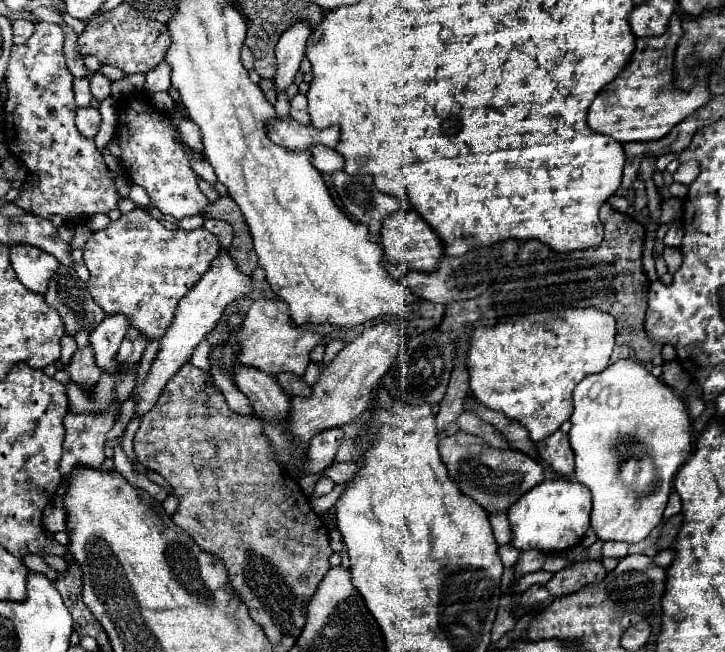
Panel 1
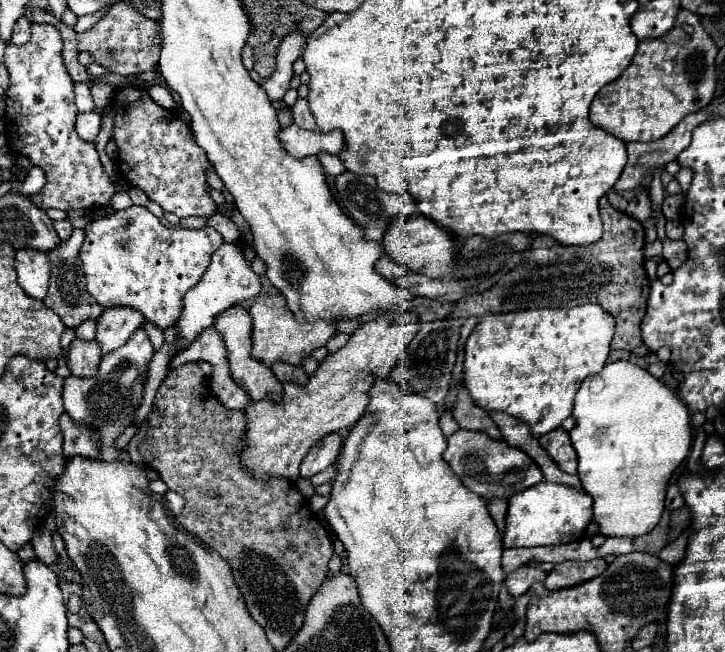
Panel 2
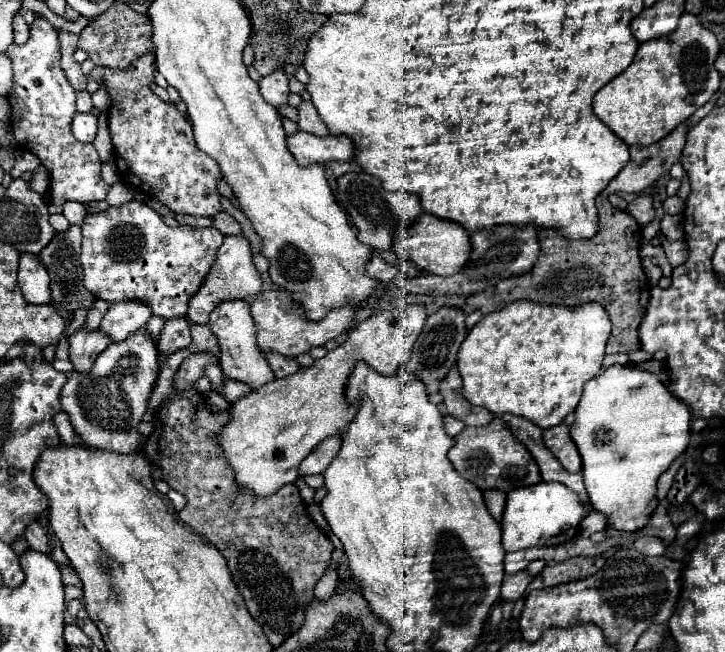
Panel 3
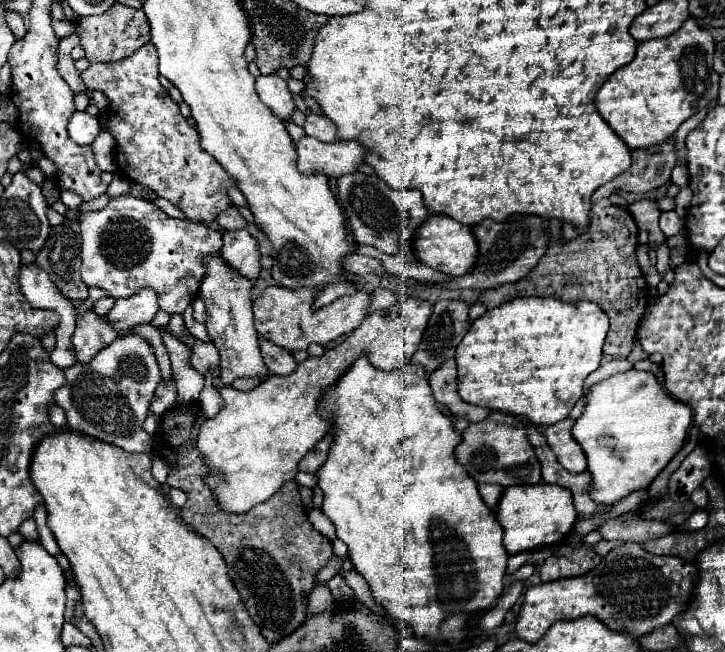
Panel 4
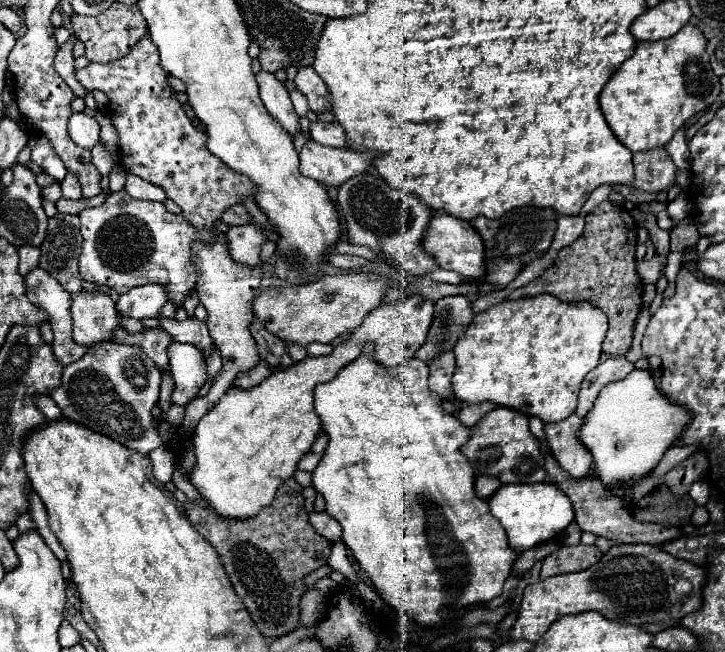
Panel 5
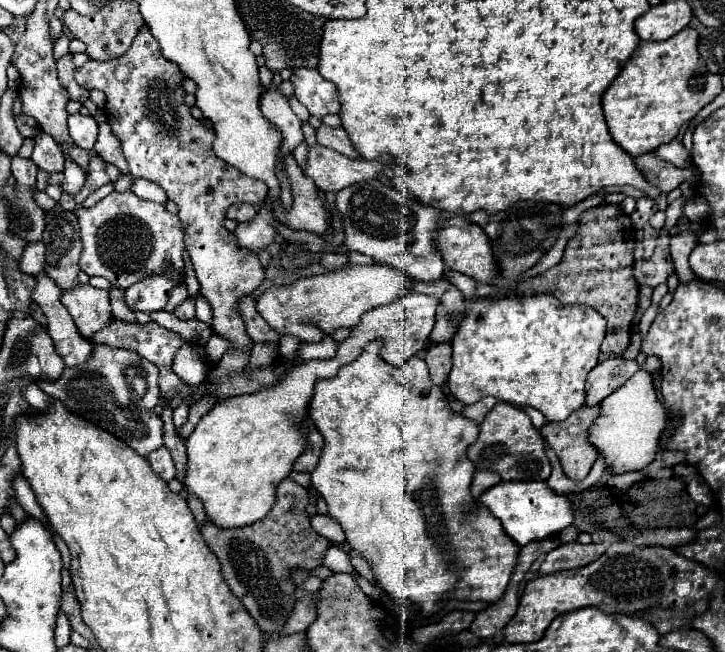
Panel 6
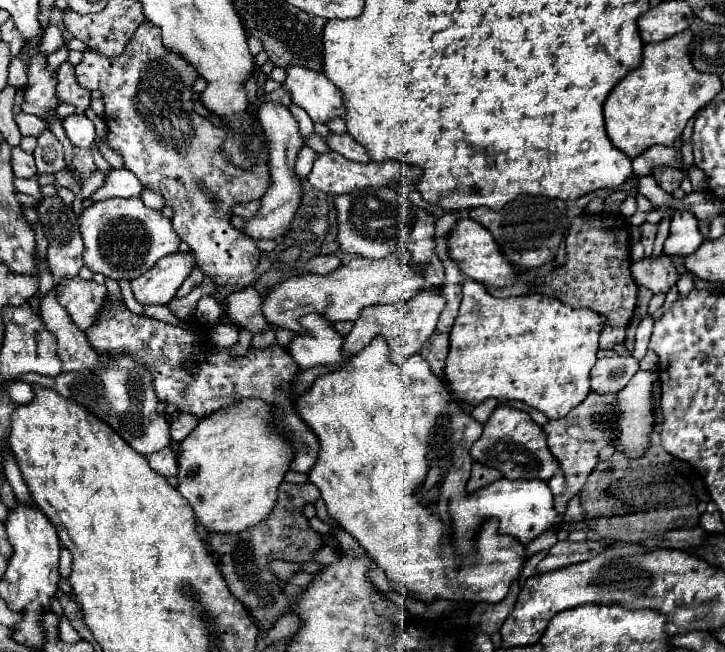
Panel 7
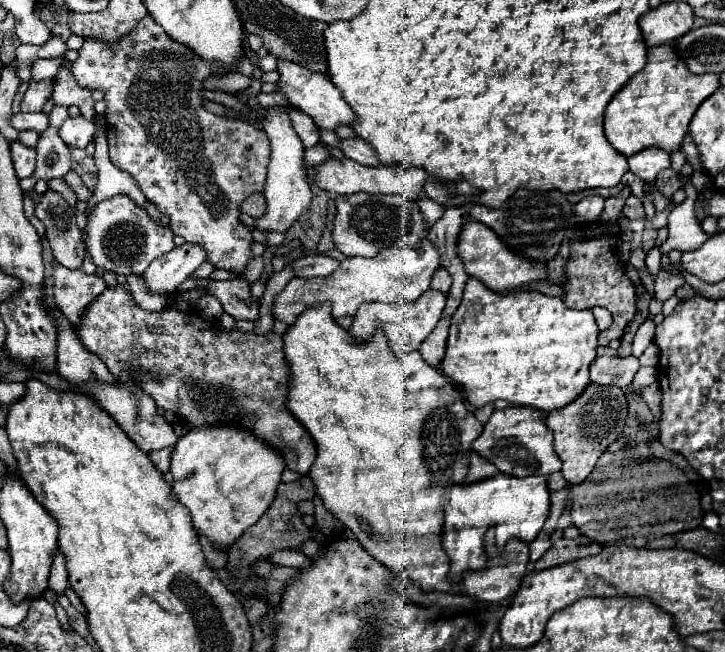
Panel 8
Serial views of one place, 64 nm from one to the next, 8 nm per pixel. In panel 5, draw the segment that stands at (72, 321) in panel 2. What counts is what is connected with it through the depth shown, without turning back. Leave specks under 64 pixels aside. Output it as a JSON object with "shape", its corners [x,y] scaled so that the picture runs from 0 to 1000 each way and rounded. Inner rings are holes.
{"shape":[[[80,325],[66,337],[66,356],[58,371],[55,408],[74,423],[91,448],[110,448],[113,426],[108,417],[108,393],[113,380],[108,331]]]}

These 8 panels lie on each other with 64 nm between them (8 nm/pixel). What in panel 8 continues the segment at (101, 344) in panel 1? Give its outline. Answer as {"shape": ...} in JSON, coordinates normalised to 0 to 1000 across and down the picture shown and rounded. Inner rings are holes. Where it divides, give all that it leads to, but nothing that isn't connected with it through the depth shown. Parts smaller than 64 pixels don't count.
{"shape":[[[251,374],[240,383],[223,390],[218,399],[207,405],[207,411],[196,420],[207,448],[212,451],[234,451],[240,448],[279,402],[284,402],[284,383],[273,380],[273,374]]]}

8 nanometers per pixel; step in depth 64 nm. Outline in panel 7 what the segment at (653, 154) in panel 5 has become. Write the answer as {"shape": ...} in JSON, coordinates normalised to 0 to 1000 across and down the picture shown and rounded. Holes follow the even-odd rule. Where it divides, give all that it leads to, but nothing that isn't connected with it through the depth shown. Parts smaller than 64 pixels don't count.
{"shape":[[[959,253],[950,259],[950,275],[957,294],[967,294],[975,290],[975,271],[971,264]],[[924,255],[902,258],[899,270],[905,273],[908,285],[910,285],[916,294],[921,294],[921,298],[927,298],[930,291],[935,291],[935,288],[938,288],[938,279],[941,279],[941,264],[938,264],[935,258],[924,258]]]}

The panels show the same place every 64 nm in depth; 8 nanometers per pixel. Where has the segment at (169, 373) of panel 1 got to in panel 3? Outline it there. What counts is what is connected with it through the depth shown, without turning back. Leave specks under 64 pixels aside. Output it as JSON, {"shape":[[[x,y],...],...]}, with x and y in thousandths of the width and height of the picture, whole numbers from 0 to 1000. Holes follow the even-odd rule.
{"shape":[[[337,359],[312,362],[309,374],[301,380],[298,402],[295,402],[290,420],[279,433],[279,442],[262,460],[259,488],[268,497],[287,497],[287,482],[295,475],[298,466],[303,466],[306,460],[320,460],[320,457],[342,457],[342,454],[353,451],[359,445],[359,439],[361,439],[361,429],[359,429],[359,417],[350,408],[348,380],[345,380],[342,365]]]}

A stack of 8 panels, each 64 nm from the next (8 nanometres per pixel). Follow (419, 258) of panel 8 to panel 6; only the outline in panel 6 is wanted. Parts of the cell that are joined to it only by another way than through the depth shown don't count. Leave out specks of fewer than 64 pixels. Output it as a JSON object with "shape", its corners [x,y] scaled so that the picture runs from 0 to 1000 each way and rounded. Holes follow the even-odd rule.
{"shape":[[[480,405],[463,417],[414,426],[397,439],[372,439],[356,457],[353,472],[383,512],[403,512],[417,525],[441,525],[447,512],[461,512],[463,503],[488,503],[502,479],[549,460],[568,433],[557,417],[532,405]],[[419,488],[430,488],[430,497],[419,497]]]}

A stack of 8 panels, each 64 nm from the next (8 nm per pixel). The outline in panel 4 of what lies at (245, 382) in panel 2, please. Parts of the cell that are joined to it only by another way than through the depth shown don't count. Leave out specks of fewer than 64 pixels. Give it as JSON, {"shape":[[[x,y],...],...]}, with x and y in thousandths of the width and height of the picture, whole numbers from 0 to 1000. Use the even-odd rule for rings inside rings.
{"shape":[[[298,387],[295,393],[284,393],[284,423],[279,423],[273,454],[284,460],[284,506],[303,540],[303,586],[309,592],[317,592],[320,583],[337,577],[370,577],[370,564],[359,546],[350,503],[348,448],[350,433],[339,429],[337,423],[328,423],[328,417],[323,417],[323,411],[317,411],[303,396],[303,387]]]}

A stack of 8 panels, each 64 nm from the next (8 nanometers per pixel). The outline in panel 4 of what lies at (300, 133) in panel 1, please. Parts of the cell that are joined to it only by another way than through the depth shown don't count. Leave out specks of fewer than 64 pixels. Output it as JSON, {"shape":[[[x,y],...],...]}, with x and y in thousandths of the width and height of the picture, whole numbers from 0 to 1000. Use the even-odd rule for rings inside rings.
{"shape":[[[428,209],[408,218],[411,233],[411,264],[422,270],[447,267],[452,273],[472,273],[477,267],[494,264],[497,252],[502,252],[505,227],[491,218],[439,218]]]}

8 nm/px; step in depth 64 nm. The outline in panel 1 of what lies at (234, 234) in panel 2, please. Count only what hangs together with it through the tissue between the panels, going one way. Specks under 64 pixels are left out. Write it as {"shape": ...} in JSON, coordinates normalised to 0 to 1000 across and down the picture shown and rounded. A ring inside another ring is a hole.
{"shape":[[[284,334],[281,350],[287,350],[292,359],[301,362],[303,377],[314,380],[320,374],[320,362],[323,362],[323,350],[317,350],[317,344],[312,344],[309,337],[295,337],[295,334]]]}

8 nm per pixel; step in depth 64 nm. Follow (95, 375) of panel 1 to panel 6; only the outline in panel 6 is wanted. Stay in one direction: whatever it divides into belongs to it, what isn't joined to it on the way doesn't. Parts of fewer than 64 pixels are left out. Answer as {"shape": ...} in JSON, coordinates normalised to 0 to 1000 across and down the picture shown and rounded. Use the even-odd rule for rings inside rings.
{"shape":[[[108,436],[99,445],[86,445],[86,466],[99,482],[102,497],[116,518],[141,506],[154,488],[149,448],[124,436]]]}

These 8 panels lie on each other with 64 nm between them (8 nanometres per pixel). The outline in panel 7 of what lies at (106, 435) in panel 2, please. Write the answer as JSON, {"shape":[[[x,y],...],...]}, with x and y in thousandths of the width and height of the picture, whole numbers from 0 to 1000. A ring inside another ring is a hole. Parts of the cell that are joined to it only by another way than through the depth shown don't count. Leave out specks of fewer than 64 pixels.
{"shape":[[[141,549],[141,561],[132,567],[116,567],[108,574],[80,574],[80,577],[58,577],[58,574],[30,574],[30,586],[55,589],[61,595],[69,595],[91,610],[99,610],[119,623],[124,632],[130,632],[138,644],[149,647],[188,693],[204,699],[210,693],[218,693],[221,687],[229,687],[237,681],[234,672],[234,650],[223,635],[218,635],[218,610],[210,598],[210,574],[204,564],[199,564],[185,549]]]}

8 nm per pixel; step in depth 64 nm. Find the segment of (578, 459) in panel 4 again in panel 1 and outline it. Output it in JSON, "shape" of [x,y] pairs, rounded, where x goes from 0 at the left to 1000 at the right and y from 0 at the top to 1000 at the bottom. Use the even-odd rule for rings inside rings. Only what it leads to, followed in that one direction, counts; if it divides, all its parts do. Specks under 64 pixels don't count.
{"shape":[[[767,660],[761,669],[742,678],[739,687],[742,687],[742,696],[761,715],[761,721],[770,730],[786,733],[792,727],[792,693],[786,687],[783,669],[775,660]]]}

